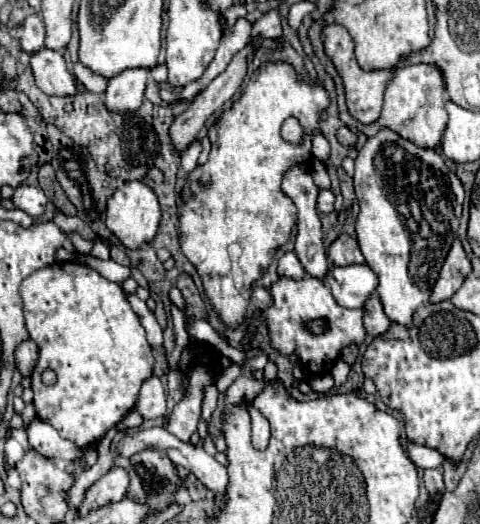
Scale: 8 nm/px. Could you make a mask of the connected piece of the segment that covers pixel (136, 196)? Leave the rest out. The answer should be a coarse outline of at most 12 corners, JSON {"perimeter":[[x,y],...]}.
{"perimeter":[[139,180],[107,200],[107,228],[123,246],[151,244],[157,194]]}

